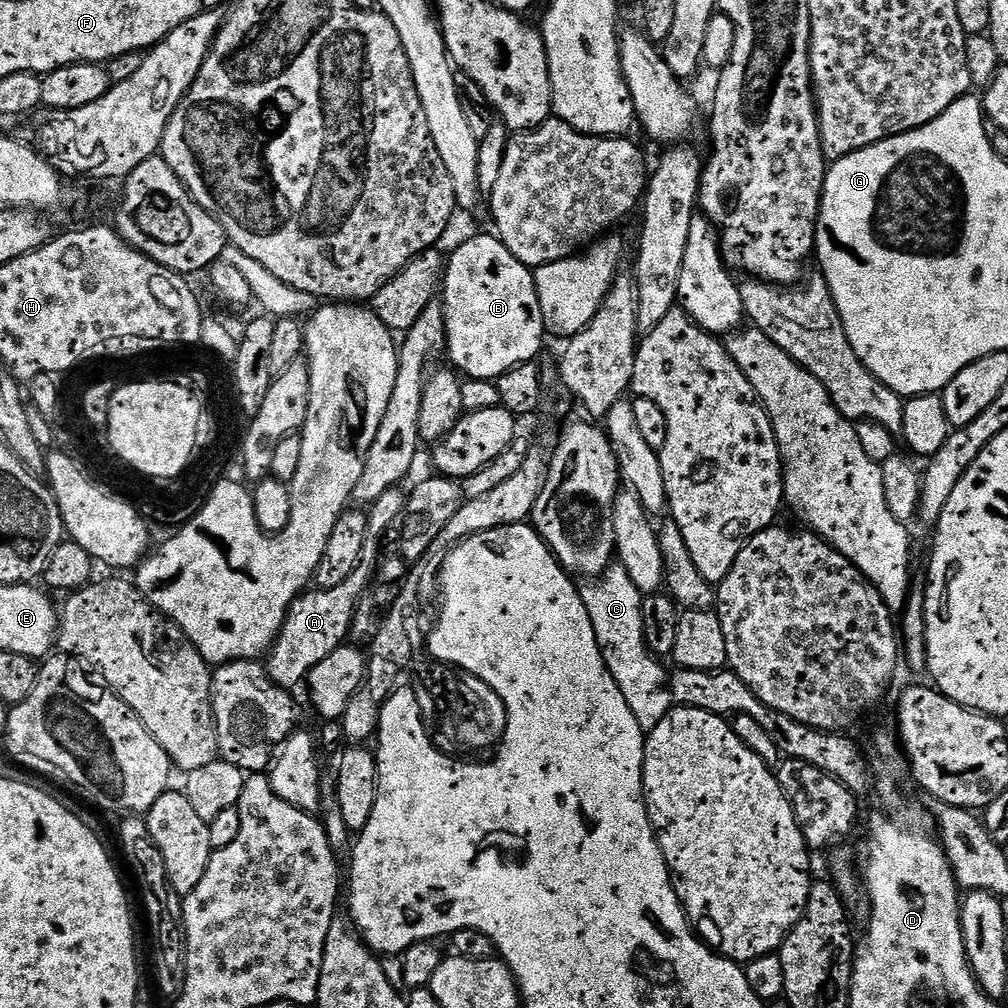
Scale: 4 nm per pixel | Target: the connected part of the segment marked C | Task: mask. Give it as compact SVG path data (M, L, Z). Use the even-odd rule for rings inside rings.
M613 563L602 575L587 581L580 588L580 597L590 614L590 626L594 626L594 638L602 650L602 658L630 706L630 714L638 718L638 726L645 734L652 732L662 718L674 707L670 676L659 659L648 651L646 638L642 634L642 602L645 593L630 582L630 574L620 563Z

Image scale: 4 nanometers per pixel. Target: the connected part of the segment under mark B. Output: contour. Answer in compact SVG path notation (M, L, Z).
M495 235L476 236L466 241L453 256L447 257L446 271L442 277L442 303L448 335L446 356L452 359L451 367L457 373L474 380L494 382L512 368L537 359L546 329L542 306L538 302L536 277L533 269L514 258L514 254L510 254L510 250Z

